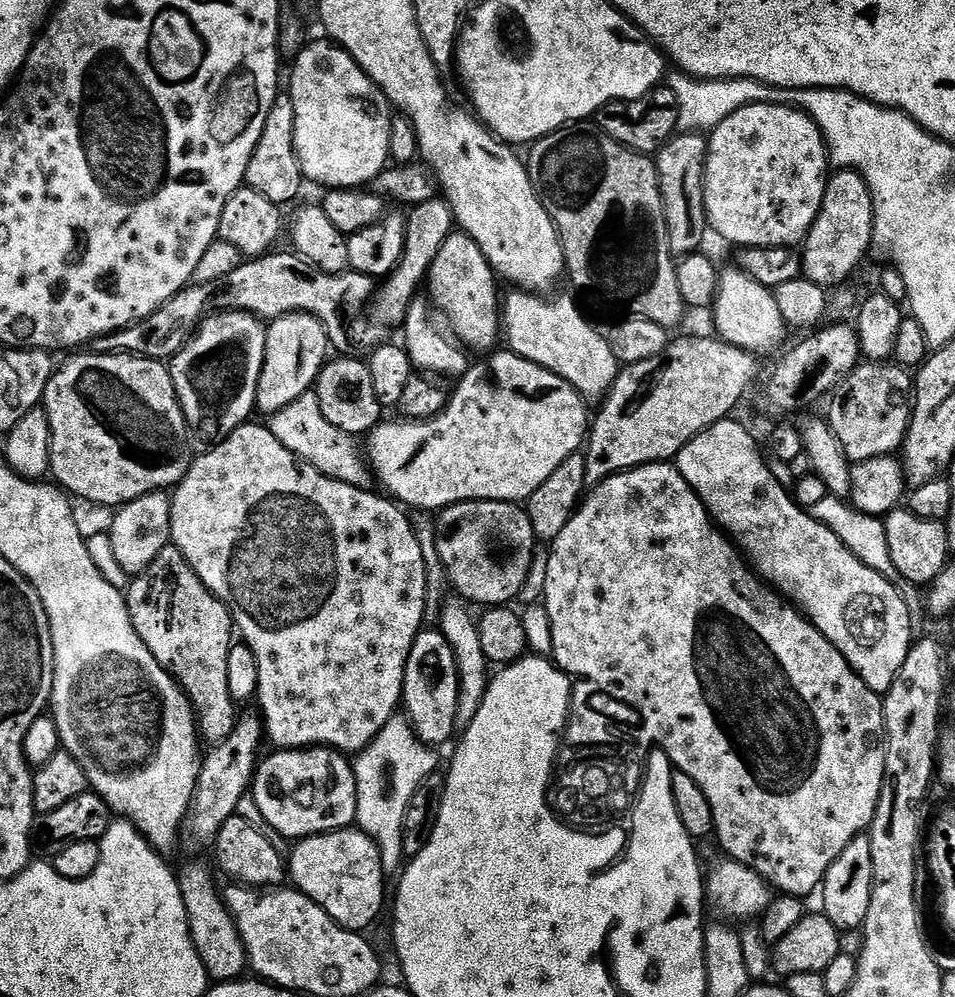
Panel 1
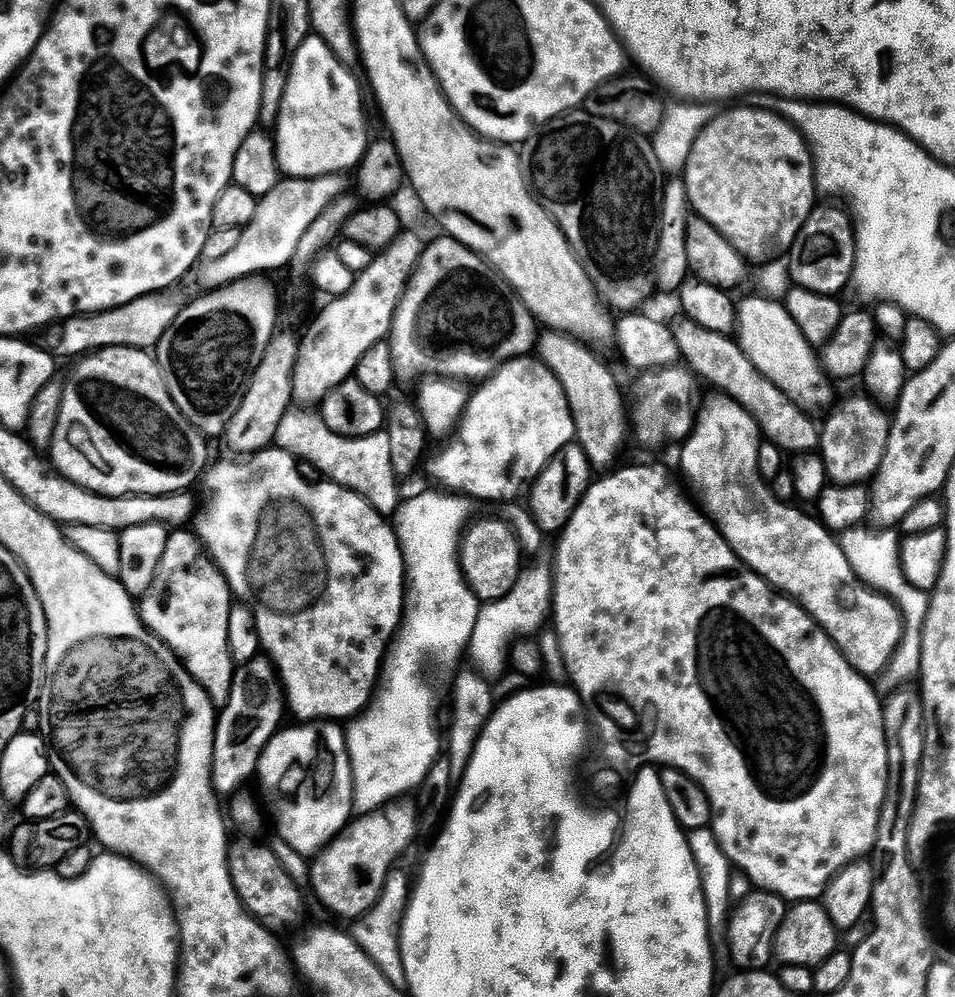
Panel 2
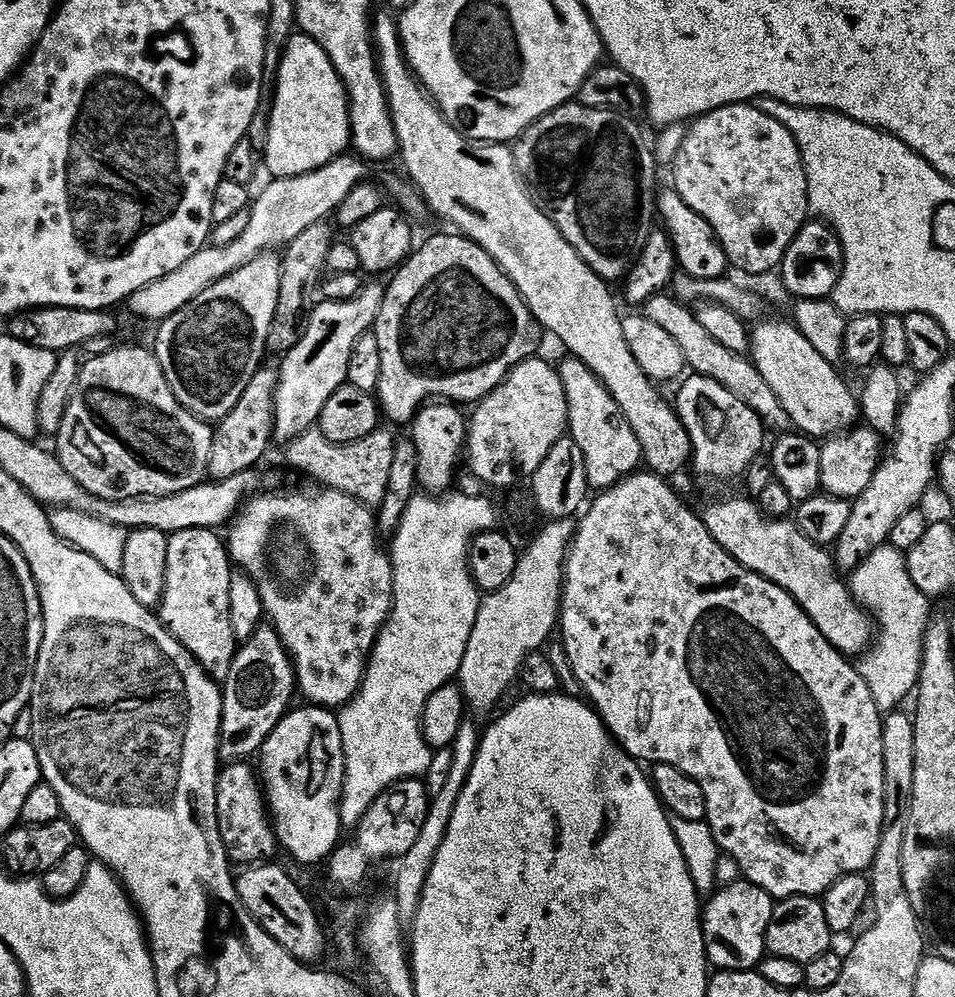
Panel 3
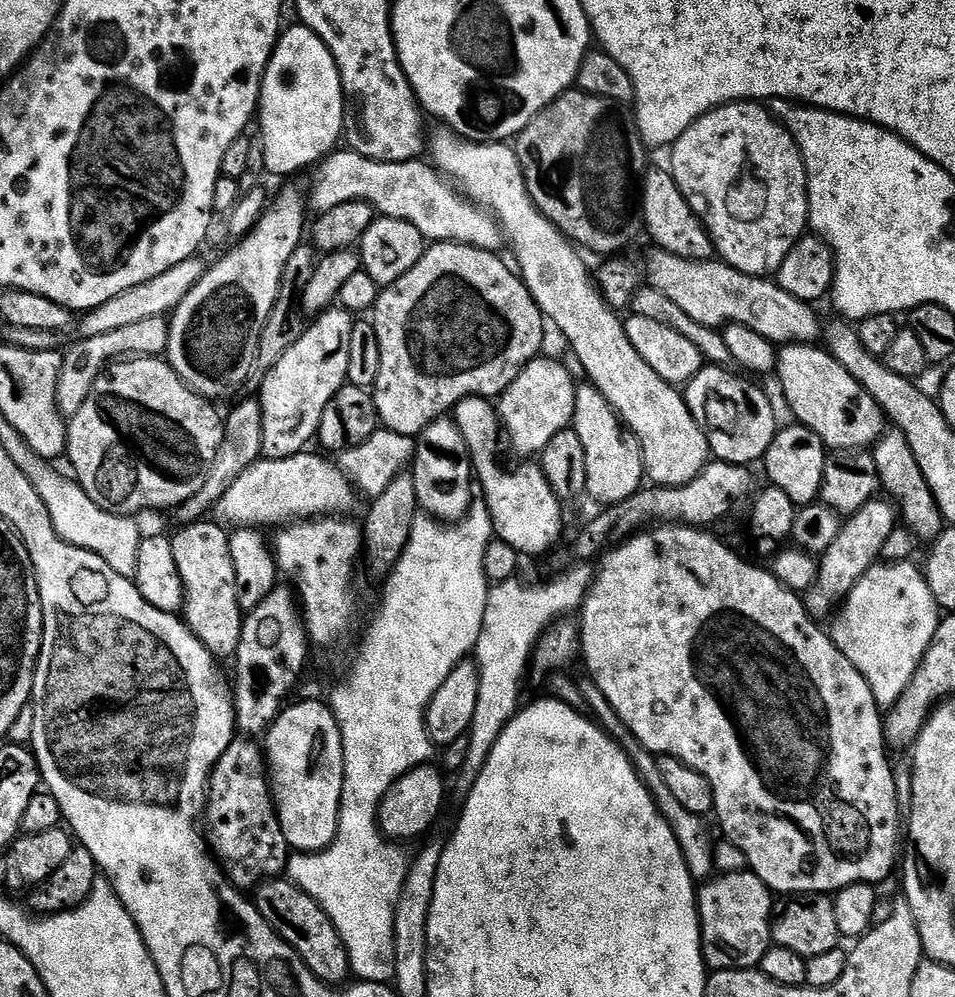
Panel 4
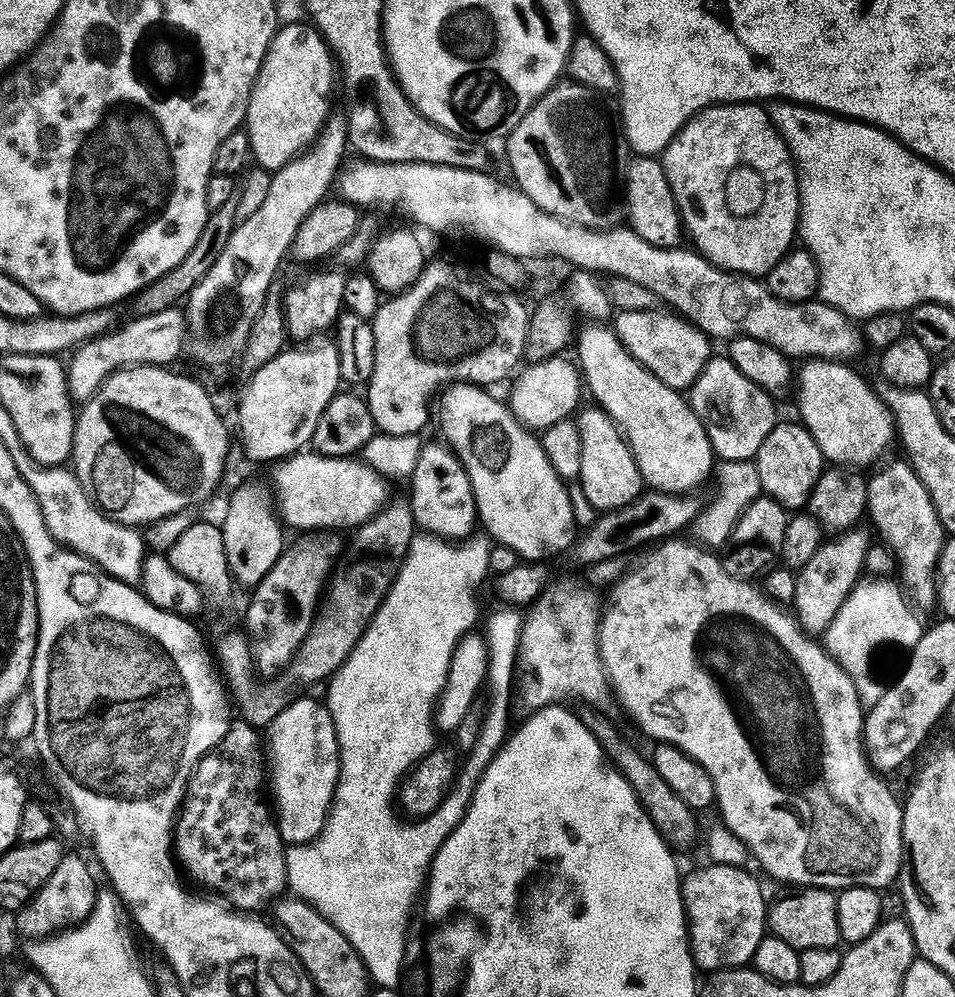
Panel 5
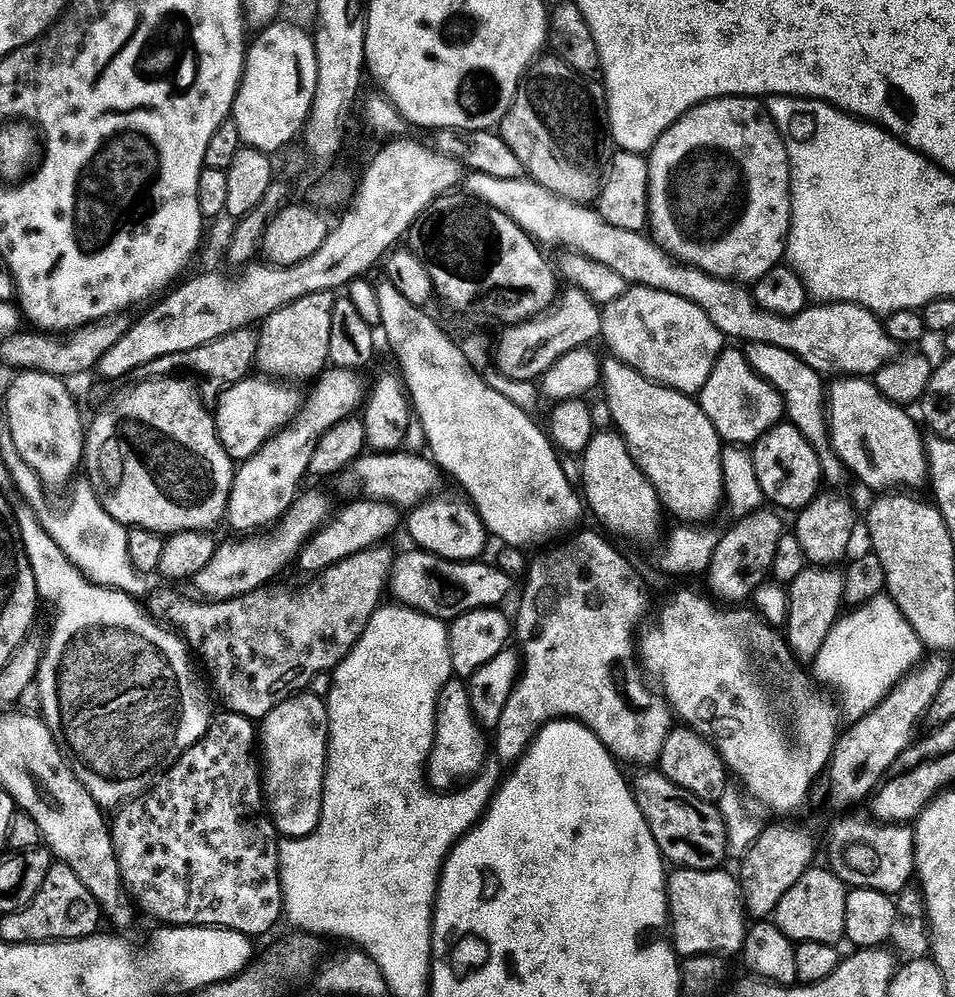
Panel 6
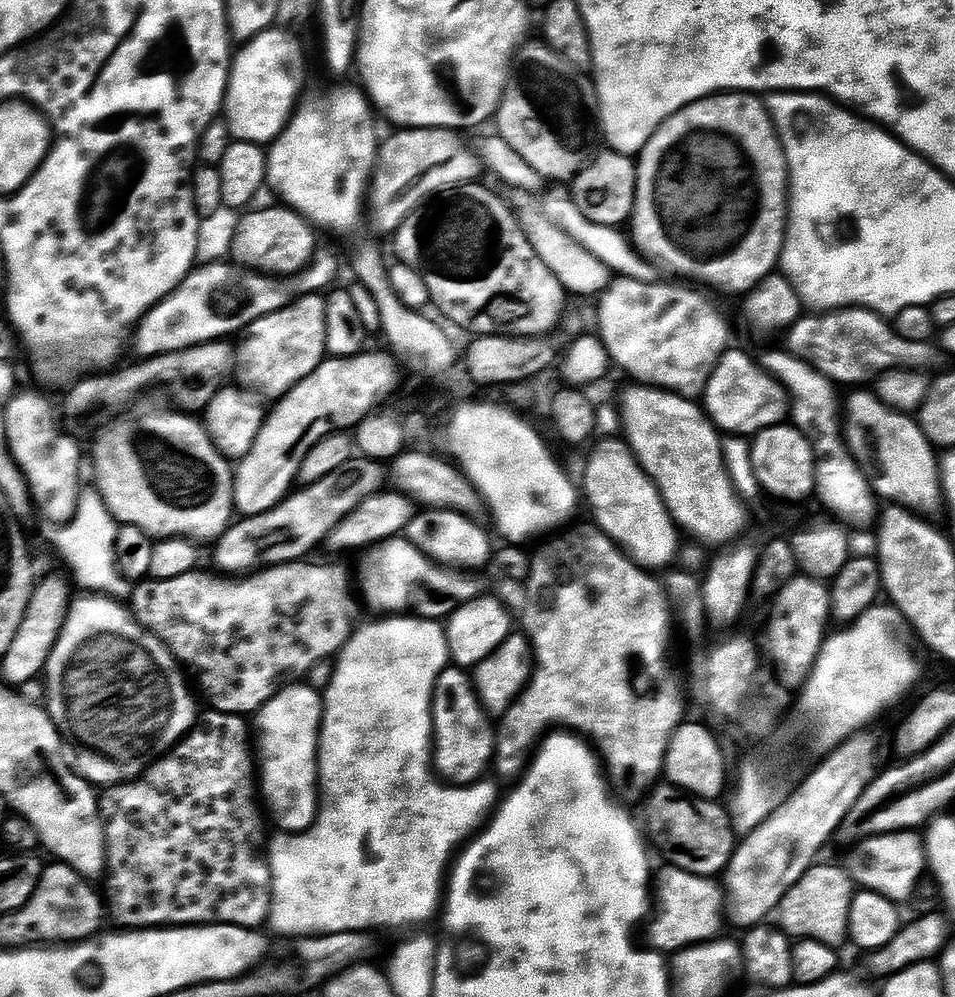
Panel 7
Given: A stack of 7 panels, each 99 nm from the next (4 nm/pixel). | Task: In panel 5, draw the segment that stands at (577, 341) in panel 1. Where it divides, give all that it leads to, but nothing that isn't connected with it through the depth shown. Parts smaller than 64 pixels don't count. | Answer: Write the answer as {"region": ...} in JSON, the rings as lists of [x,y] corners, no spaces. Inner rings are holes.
{"region":[[[592,406],[589,412],[583,412],[578,416],[582,434],[582,470],[578,484],[584,487],[585,498],[590,507],[597,508],[597,513],[615,512],[617,508],[633,504],[645,491],[646,485],[624,433],[607,412],[599,406]]]}

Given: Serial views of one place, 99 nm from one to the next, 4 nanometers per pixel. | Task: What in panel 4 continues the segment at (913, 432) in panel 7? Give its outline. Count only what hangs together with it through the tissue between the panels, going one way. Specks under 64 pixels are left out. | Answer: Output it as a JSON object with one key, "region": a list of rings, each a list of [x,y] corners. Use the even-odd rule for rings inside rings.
{"region":[[[790,344],[778,352],[778,377],[797,421],[822,438],[825,449],[868,450],[886,431],[886,417],[876,400],[831,352],[810,344]]]}

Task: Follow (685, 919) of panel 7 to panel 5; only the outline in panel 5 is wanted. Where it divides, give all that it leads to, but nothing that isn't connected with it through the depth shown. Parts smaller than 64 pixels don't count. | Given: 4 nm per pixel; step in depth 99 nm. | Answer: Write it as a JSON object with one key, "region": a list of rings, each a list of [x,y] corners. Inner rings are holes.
{"region":[[[709,863],[708,868],[700,868],[683,877],[684,911],[688,914],[688,939],[692,946],[692,958],[697,969],[715,974],[721,970],[748,968],[758,946],[769,931],[768,914],[770,904],[764,901],[764,888],[743,867],[731,868],[728,865]]]}

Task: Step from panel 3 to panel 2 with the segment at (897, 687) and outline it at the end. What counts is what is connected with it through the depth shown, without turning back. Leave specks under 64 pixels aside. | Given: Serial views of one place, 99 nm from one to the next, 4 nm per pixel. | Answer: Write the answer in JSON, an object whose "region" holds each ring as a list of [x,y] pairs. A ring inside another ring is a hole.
{"region":[[[857,526],[839,533],[840,549],[846,554],[846,562],[850,562],[850,566],[854,570],[856,577],[863,584],[867,584],[868,587],[874,588],[878,592],[883,592],[900,609],[900,618],[904,622],[904,637],[900,639],[900,645],[896,648],[896,653],[892,656],[892,663],[889,664],[886,673],[887,679],[890,678],[896,681],[894,683],[900,684],[909,681],[906,679],[910,676],[915,677],[920,670],[920,659],[922,658],[922,622],[926,622],[929,593],[918,590],[918,586],[914,586],[906,578],[904,567],[900,565],[901,533],[899,531],[896,533],[896,530],[880,530],[884,532],[875,532],[874,529],[868,527]]]}

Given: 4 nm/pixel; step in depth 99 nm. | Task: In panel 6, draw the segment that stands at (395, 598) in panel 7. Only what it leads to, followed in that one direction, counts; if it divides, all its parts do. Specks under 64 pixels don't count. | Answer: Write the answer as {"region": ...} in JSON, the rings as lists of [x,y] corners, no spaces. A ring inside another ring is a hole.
{"region":[[[423,550],[411,551],[395,561],[390,581],[391,595],[393,592],[403,607],[415,608],[436,620],[453,622],[479,608],[499,609],[512,592],[513,577],[506,575],[495,563],[453,562]]]}

